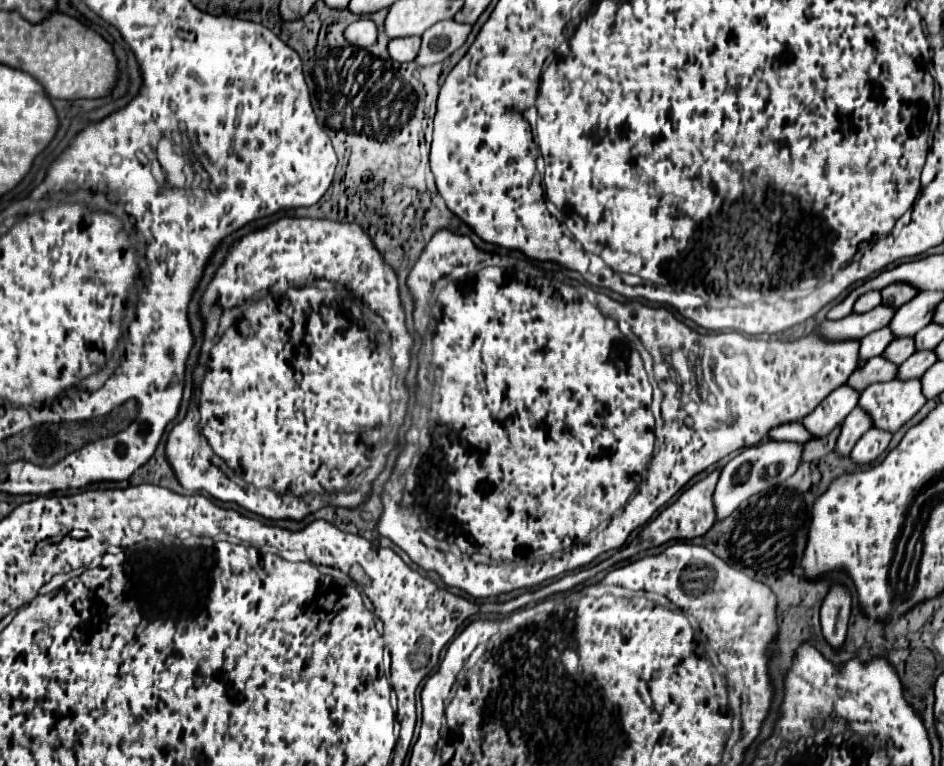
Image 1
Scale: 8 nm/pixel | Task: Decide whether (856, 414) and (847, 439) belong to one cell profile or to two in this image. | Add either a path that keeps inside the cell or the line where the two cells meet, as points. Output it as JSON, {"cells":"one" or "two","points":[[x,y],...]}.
{"cells":"one","points":[[851,427]]}

